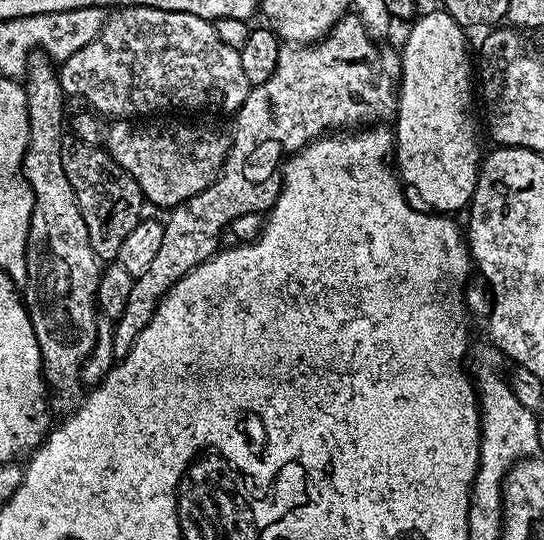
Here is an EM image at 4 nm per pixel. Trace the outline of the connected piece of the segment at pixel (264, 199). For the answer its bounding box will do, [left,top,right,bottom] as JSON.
[111,16,403,358]

